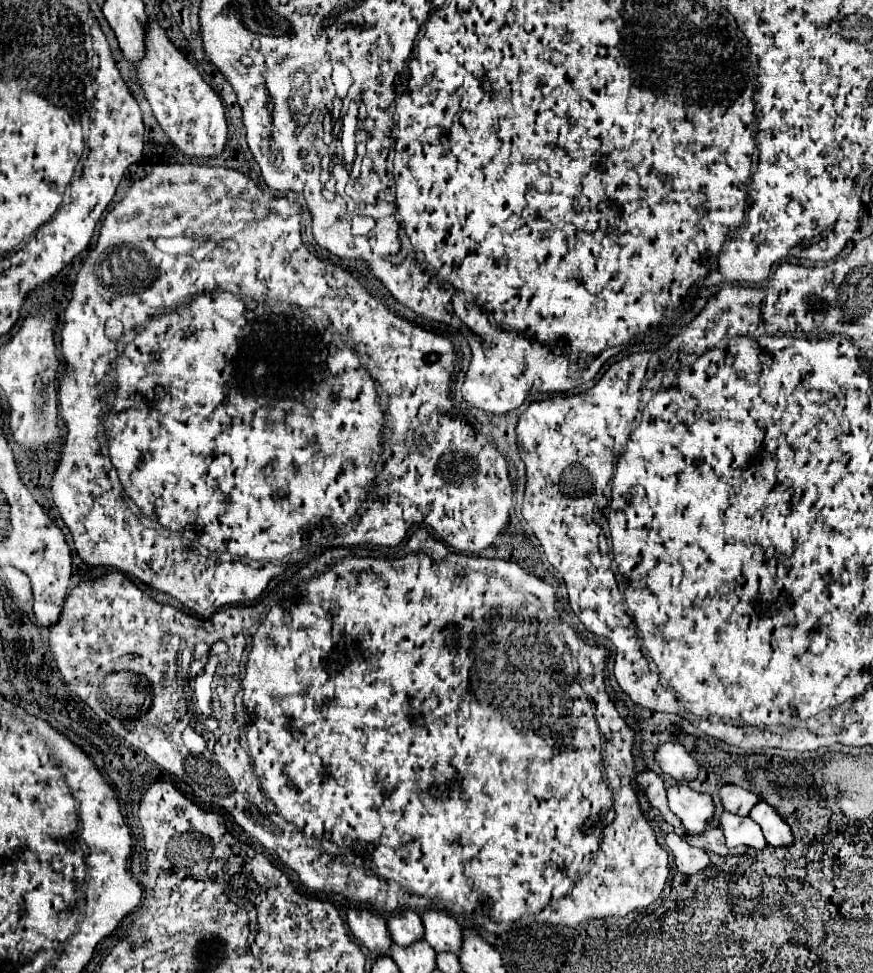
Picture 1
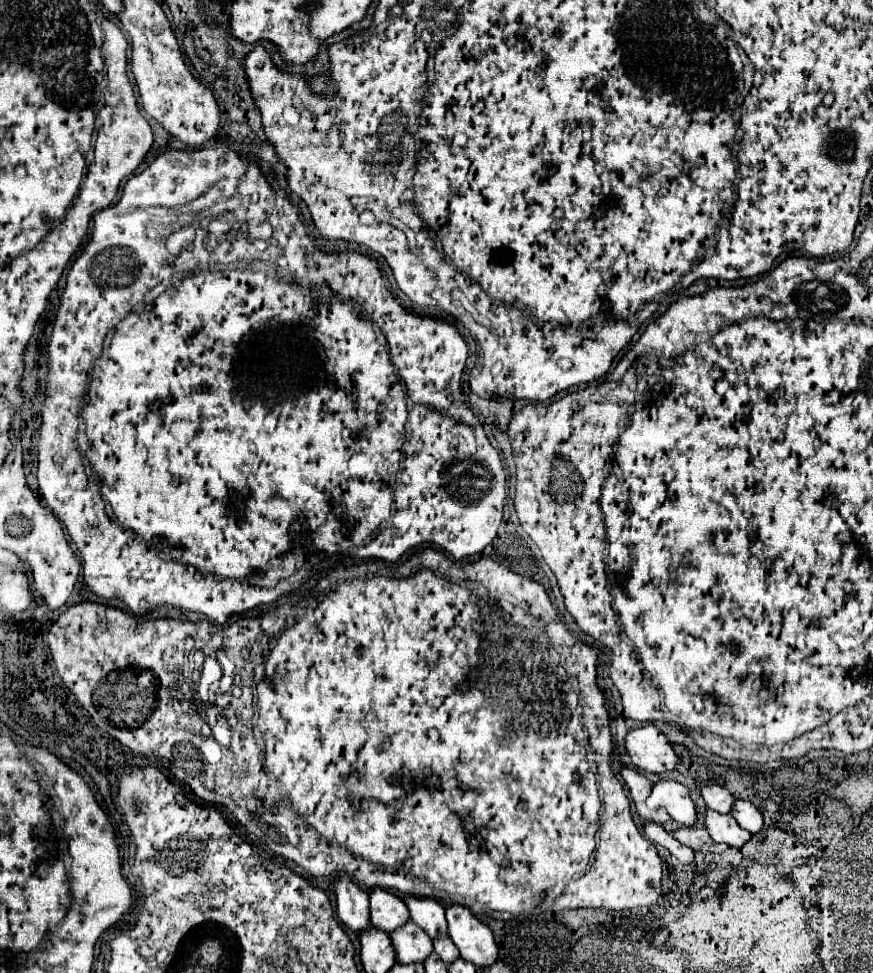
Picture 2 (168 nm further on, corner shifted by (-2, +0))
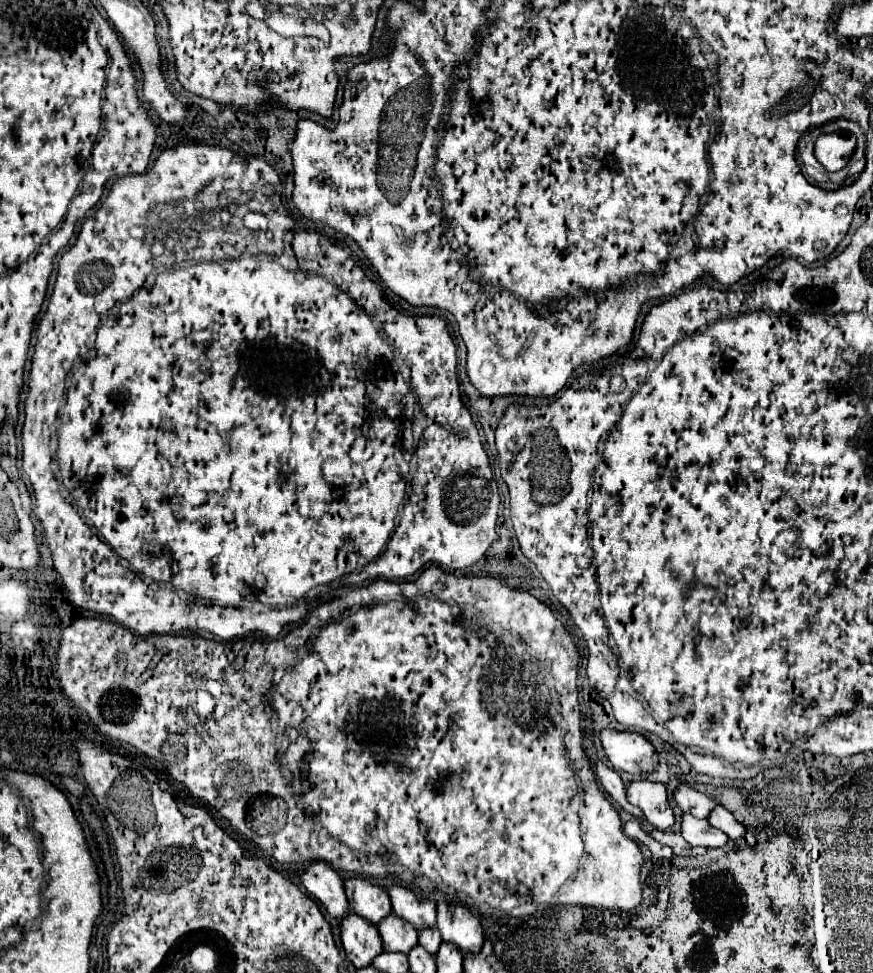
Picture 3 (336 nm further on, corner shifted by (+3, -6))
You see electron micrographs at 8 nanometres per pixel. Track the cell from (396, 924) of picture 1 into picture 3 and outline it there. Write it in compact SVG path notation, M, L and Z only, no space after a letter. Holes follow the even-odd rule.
M360 877L344 879L344 891L348 897L350 909L354 913L366 917L374 925L392 913L390 897L384 891L384 887L374 885L368 879L360 879Z

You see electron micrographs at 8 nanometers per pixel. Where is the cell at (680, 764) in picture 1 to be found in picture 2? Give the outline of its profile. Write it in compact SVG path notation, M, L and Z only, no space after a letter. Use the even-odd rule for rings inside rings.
M645 725L631 731L625 739L631 761L649 773L665 773L675 769L679 757L667 737L655 725Z

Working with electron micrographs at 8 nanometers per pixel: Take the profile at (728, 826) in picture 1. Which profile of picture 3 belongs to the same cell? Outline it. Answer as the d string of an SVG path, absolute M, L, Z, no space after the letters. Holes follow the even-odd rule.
M682 815L680 835L690 845L702 845L702 847L722 847L728 841L728 837L720 829L706 823L706 819L696 819L692 815Z

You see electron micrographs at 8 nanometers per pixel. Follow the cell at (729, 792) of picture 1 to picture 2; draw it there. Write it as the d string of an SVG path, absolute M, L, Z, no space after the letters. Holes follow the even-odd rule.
M707 785L701 791L705 803L709 809L715 809L719 813L729 813L729 809L733 809L733 801L737 801L737 797L733 793L729 793L729 789L719 787L719 785Z

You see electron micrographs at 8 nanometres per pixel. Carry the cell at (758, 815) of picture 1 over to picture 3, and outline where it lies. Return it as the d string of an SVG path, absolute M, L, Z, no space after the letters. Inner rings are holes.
M716 805L716 807L712 809L712 815L708 815L708 823L712 823L712 827L724 831L730 839L744 837L744 833L746 833L744 825L738 823L738 821L734 819L734 815L732 815L728 809L724 809L722 805Z

